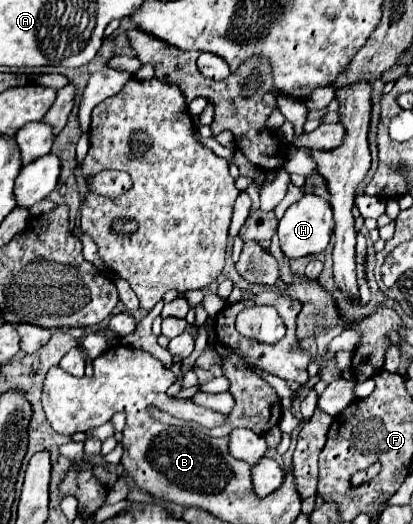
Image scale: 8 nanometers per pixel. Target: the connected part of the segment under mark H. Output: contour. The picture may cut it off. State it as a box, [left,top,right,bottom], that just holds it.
[279,193,333,259]

